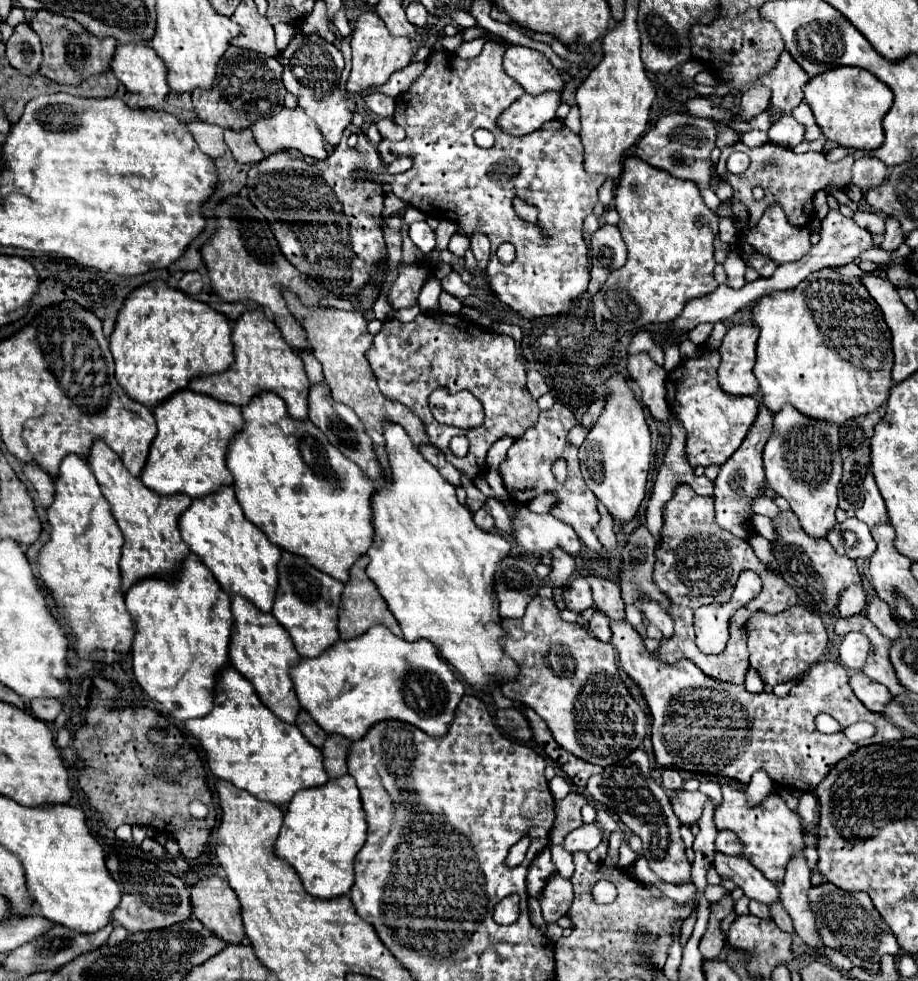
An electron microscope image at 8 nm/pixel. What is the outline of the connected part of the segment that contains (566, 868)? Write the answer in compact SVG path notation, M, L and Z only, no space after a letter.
M553 845L551 847L551 861L557 865L559 875L563 879L571 879L573 875L573 861L571 861L571 853L565 851L561 845Z

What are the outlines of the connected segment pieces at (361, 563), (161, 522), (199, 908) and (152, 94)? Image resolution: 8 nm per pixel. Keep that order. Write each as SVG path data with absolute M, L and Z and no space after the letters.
M361 557L353 569L351 569L351 579L349 583L345 583L345 589L343 589L343 597L341 597L341 609L339 609L339 633L341 633L341 639L343 641L349 641L349 639L355 639L359 635L363 635L367 631L367 627L371 625L385 625L387 629L391 629L391 633L395 633L397 637L401 637L401 627L397 623L397 619L393 617L393 613L389 611L385 599L381 597L381 593L377 591L375 583L367 577L365 573L365 567L367 567L369 559L367 557Z
M95 441L91 447L89 467L97 477L101 491L111 505L111 513L125 537L121 557L123 593L127 592L131 583L137 583L137 579L147 579L153 575L177 575L181 559L191 553L179 535L179 515L191 505L191 499L187 495L153 495L153 491L149 491L137 477L133 477L123 467L119 455L101 441Z
M209 877L193 885L189 891L193 915L209 927L209 931L231 945L243 943L245 929L241 921L241 905L225 879Z
M145 43L121 45L115 51L111 69L129 93L139 95L139 109L159 107L171 93L165 75L165 63Z

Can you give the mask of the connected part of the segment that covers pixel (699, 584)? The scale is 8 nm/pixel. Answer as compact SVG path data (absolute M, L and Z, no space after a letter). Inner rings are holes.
M679 485L675 489L675 495L673 499L665 505L665 523L663 523L663 529L661 529L661 541L659 541L659 547L655 551L657 555L657 561L655 561L655 585L669 595L669 599L673 601L671 605L671 619L675 621L675 633L671 639L667 641L661 641L659 645L659 659L665 661L665 663L677 663L681 659L689 659L693 661L705 675L713 677L713 679L721 679L721 681L727 681L727 683L743 683L745 681L745 673L749 669L749 649L747 649L747 643L745 643L745 631L743 631L743 625L749 621L749 615L753 611L765 611L765 613L781 613L783 609L791 607L797 603L797 595L795 591L775 573L771 573L759 559L757 555L753 553L751 545L749 543L743 543L741 539L737 539L735 535L731 533L723 533L721 527L717 525L715 521L715 509L713 509L713 497L701 497L697 495L689 485ZM745 569L751 569L755 571L761 579L763 579L763 591L759 597L755 597L749 605L745 605L741 611L735 613L733 617L733 623L731 623L731 645L727 645L725 653L719 653L719 655L705 655L697 649L695 641L693 641L693 613L703 607L703 605L709 605L709 603L727 603L731 599L731 593L735 589L735 583L737 583L737 577L741 571Z

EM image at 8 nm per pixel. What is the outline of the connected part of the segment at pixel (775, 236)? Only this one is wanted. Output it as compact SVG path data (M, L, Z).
M777 203L763 213L755 227L743 227L739 233L757 253L771 257L777 265L797 261L811 249L811 233L805 227L793 227Z

